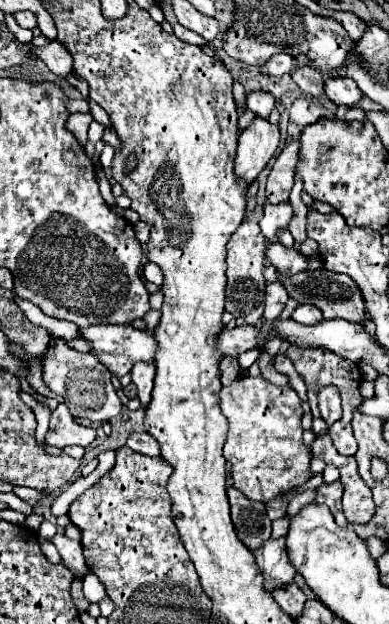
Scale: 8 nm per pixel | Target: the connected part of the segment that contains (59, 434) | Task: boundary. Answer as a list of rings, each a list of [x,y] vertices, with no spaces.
[[[58,404],[58,408],[52,412],[50,416],[50,428],[46,434],[46,442],[48,446],[70,446],[70,444],[78,444],[88,448],[96,438],[96,430],[90,426],[82,426],[76,424],[72,414],[68,412],[68,408],[64,404]]]

